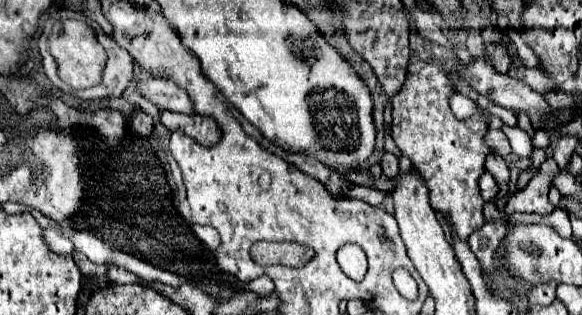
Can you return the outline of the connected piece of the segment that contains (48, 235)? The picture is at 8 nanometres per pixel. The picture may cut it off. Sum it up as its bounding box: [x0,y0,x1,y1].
[43,229,73,255]

